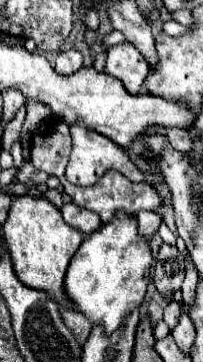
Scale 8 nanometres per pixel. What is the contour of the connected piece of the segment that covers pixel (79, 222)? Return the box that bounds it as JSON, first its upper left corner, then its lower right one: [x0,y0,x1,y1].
[61,202,101,234]

